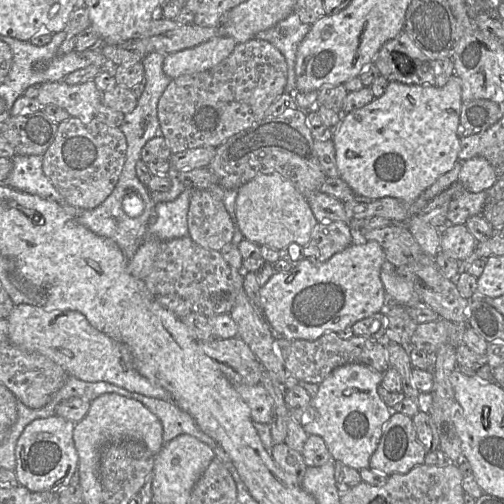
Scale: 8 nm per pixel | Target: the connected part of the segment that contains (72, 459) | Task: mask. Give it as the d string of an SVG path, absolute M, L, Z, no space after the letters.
M61 416L33 420L18 439L15 473L20 485L31 492L58 492L66 487L77 470L78 454L74 446L75 423Z

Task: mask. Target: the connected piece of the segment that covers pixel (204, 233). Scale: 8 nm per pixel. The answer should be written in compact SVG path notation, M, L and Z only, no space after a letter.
M193 189L187 215L189 237L205 249L219 251L232 242L234 225L223 201L209 190Z

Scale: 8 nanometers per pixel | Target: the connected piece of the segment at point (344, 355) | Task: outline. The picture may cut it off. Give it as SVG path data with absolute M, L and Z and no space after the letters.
M327 332L314 341L288 340L277 336L277 344L285 369L291 371L300 382L319 385L335 368L345 364L363 364L381 373L390 367L386 346L363 336L354 335L344 340L336 332Z

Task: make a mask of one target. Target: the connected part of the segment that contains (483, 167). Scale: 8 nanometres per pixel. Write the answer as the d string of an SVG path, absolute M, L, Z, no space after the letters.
M482 156L462 162L458 182L470 192L478 193L490 189L497 181L492 165Z

